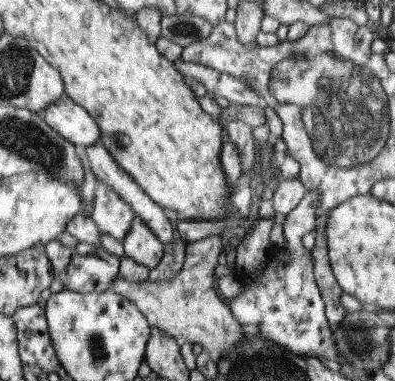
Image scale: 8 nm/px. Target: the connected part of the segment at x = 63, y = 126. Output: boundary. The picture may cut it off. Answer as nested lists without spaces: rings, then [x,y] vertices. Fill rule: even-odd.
[[[67,94],[61,99],[49,104],[45,111],[40,113],[51,128],[56,129],[77,149],[93,147],[102,144],[101,128],[86,108],[77,104]]]

